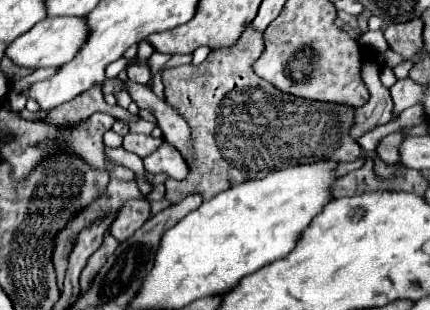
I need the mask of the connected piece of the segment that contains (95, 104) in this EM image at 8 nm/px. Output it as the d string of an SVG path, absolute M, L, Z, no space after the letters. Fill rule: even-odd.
M93 85L77 99L53 109L45 121L53 127L73 127L73 125L79 125L81 121L87 121L87 117L93 115L95 111L119 111L119 109L121 107L111 107L105 103L101 85Z

